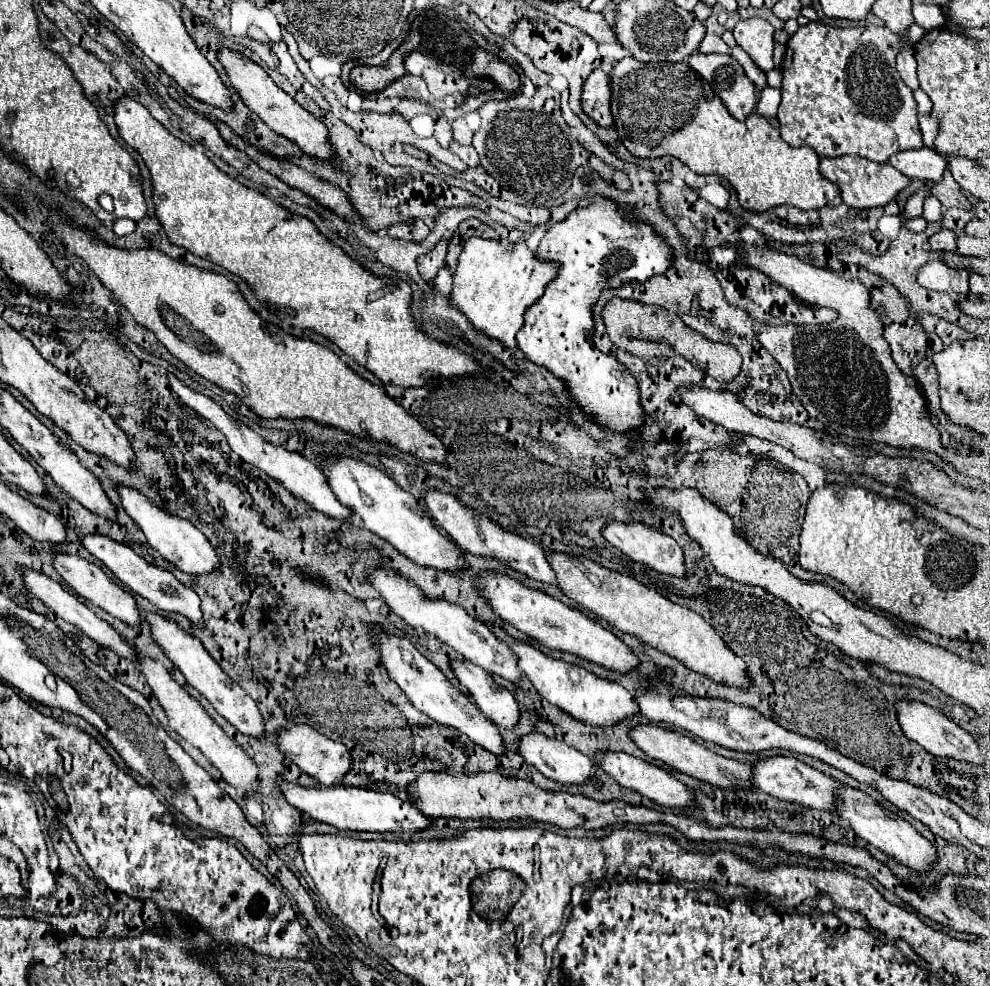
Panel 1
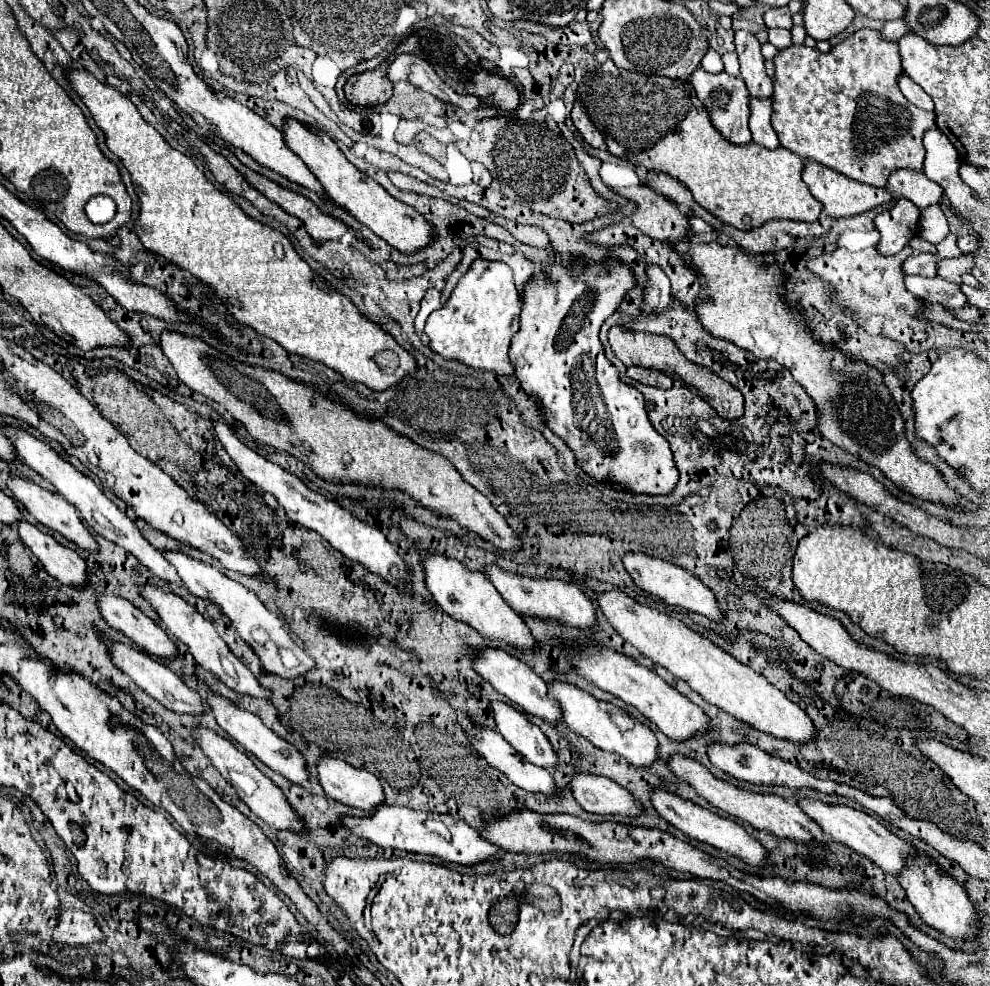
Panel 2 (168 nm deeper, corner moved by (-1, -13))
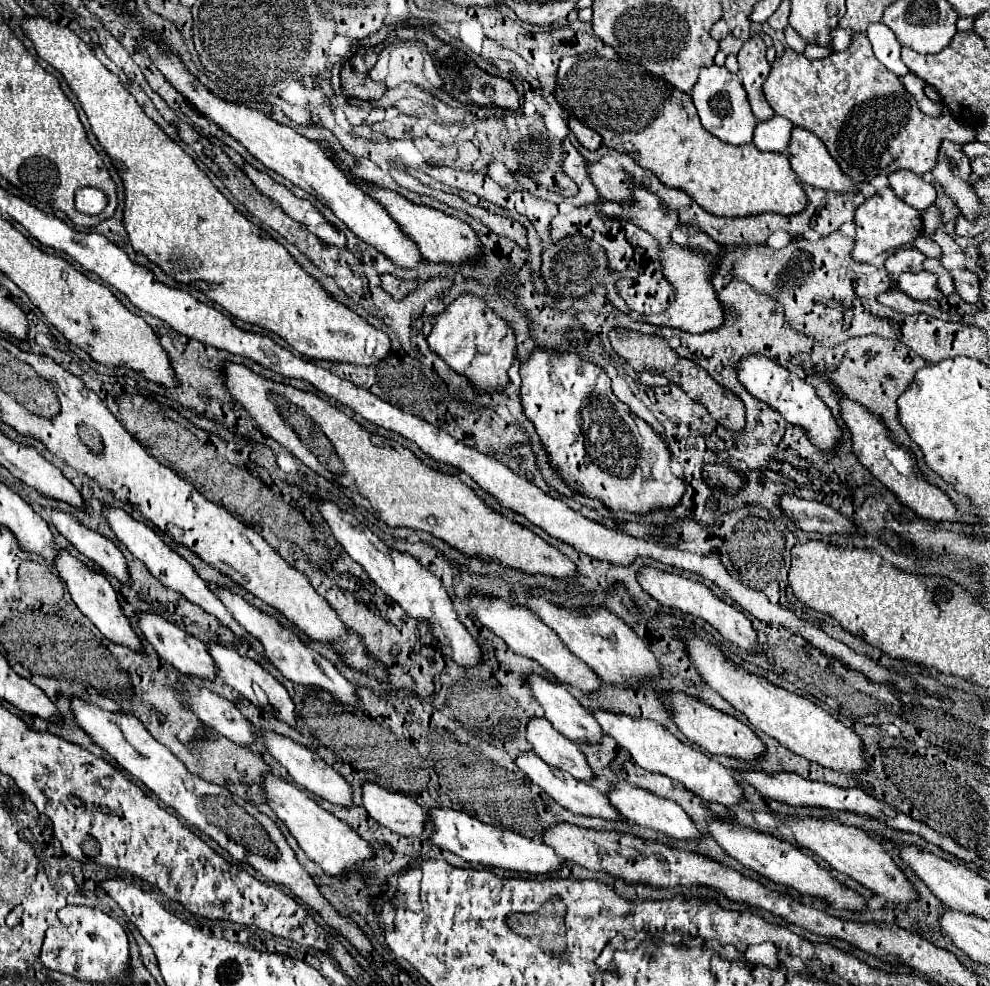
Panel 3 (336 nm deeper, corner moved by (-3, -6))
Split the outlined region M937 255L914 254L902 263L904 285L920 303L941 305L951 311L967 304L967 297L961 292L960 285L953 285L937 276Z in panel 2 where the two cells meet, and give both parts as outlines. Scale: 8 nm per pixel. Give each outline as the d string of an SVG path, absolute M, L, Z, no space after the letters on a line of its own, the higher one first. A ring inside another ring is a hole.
M914 254L902 263L902 274L921 277L937 276L937 255Z
M905 275L904 285L924 306L941 305L951 311L967 304L967 297L961 292L960 285L953 285L938 276Z

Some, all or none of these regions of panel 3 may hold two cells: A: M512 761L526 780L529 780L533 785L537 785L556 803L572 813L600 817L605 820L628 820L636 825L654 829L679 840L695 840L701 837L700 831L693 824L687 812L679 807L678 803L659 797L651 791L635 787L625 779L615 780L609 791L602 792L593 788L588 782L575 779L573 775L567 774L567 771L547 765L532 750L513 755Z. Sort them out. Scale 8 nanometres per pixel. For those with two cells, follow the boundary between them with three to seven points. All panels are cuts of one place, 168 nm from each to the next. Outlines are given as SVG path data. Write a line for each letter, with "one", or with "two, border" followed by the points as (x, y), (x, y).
A: two, border (606, 792), (607, 801), (624, 819)

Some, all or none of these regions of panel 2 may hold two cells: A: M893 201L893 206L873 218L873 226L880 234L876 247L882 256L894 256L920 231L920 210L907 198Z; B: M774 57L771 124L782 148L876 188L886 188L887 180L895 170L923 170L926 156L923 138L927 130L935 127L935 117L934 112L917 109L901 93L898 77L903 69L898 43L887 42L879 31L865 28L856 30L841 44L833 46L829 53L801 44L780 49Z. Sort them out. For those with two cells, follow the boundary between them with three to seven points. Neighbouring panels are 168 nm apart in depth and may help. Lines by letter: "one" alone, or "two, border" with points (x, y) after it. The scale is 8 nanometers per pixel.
A: one
B: one

